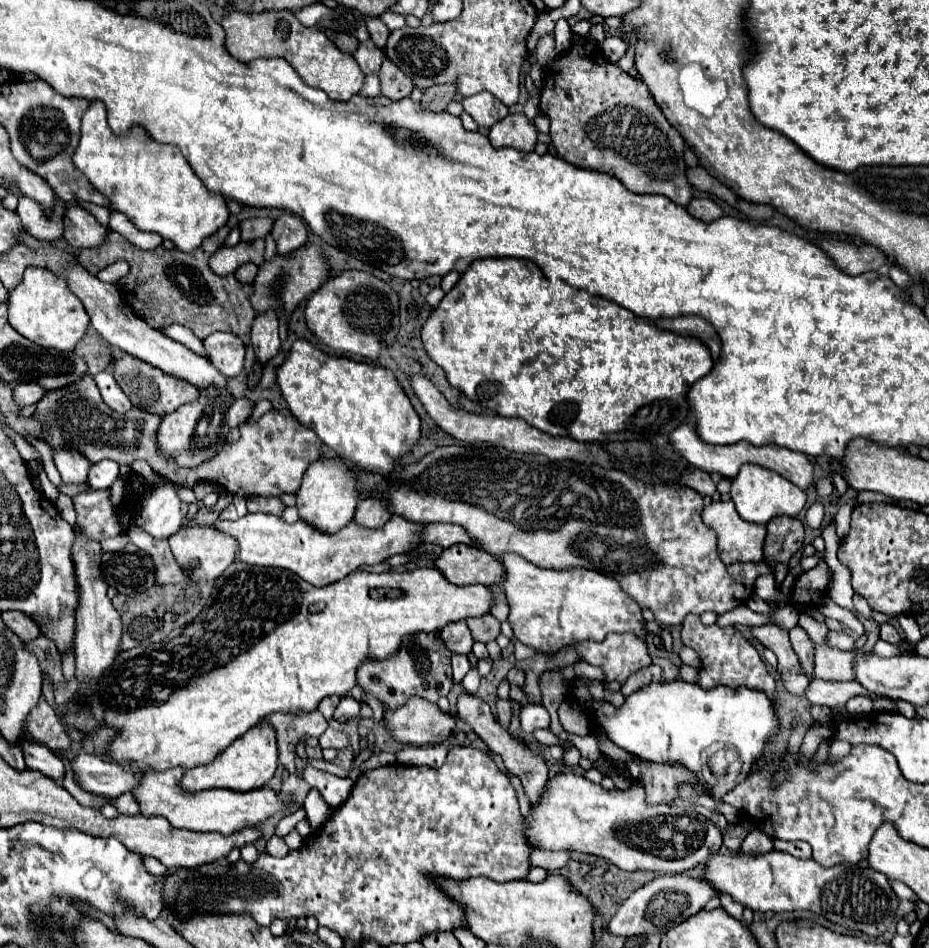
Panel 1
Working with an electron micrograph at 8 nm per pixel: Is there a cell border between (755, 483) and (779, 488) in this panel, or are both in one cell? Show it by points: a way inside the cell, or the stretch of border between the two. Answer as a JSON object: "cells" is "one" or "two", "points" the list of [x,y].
{"cells":"one","points":[[767,492]]}

